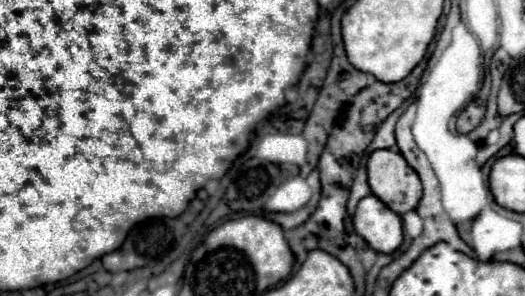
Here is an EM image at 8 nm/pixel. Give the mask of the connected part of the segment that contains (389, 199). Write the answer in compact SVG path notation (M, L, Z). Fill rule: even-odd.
M378 149L368 157L368 183L372 193L398 215L416 209L422 197L420 177L394 149Z

